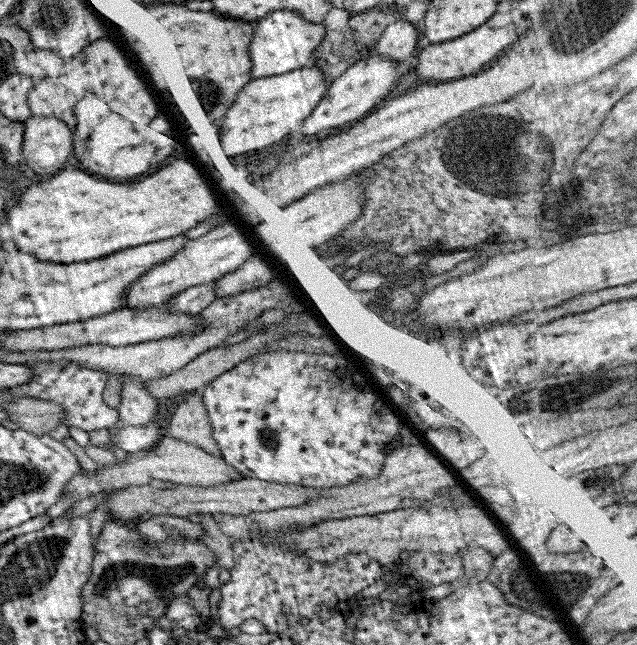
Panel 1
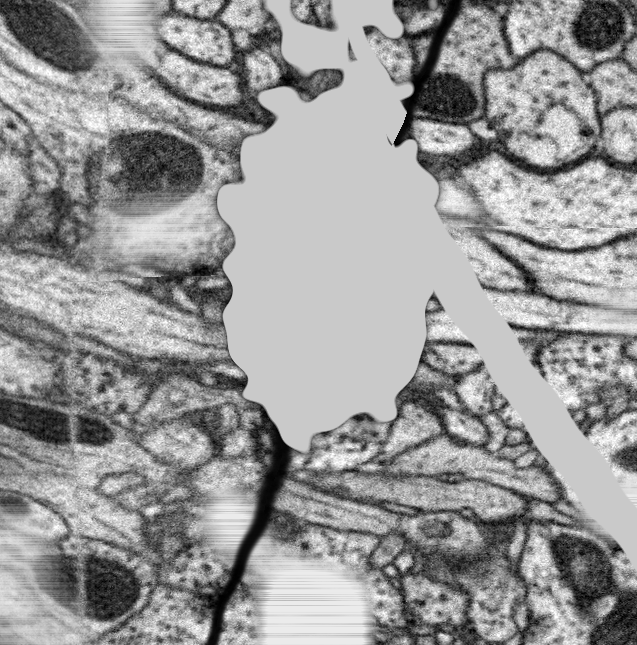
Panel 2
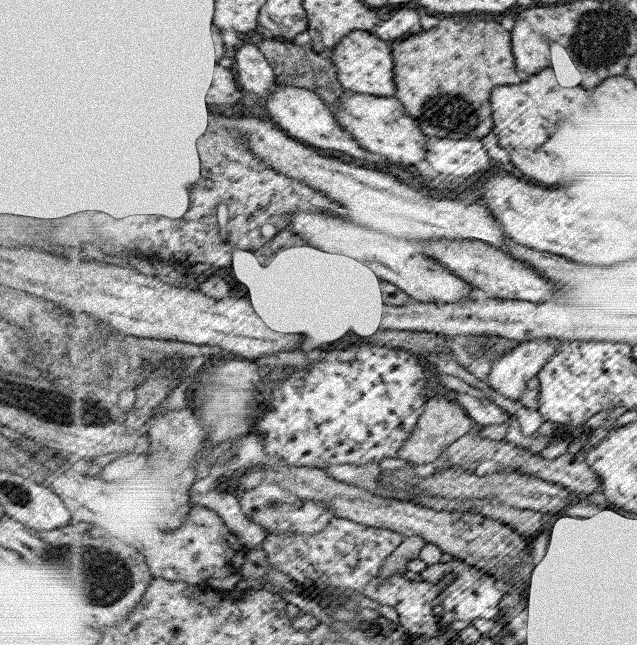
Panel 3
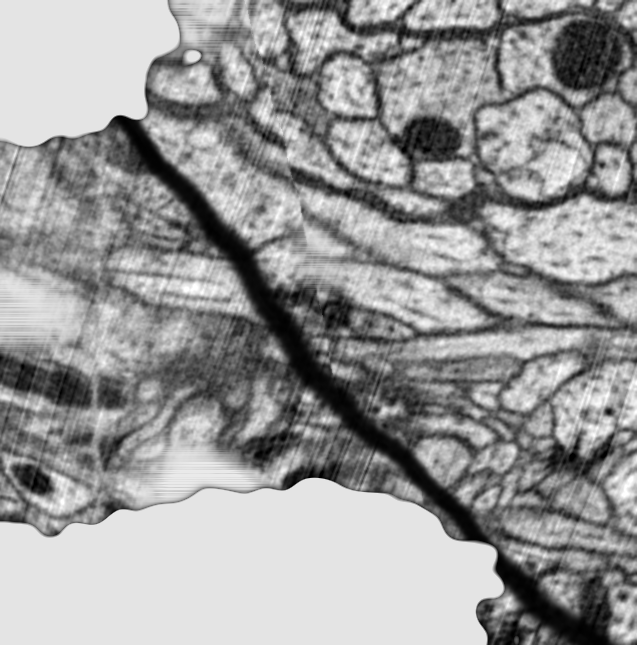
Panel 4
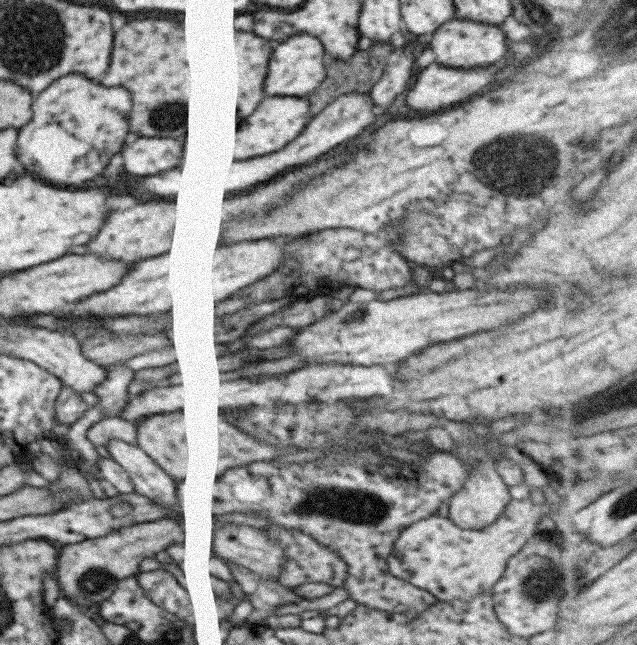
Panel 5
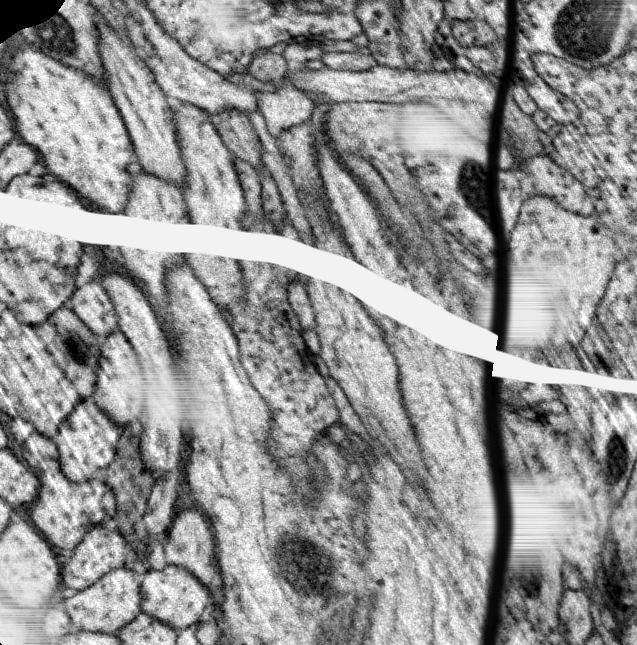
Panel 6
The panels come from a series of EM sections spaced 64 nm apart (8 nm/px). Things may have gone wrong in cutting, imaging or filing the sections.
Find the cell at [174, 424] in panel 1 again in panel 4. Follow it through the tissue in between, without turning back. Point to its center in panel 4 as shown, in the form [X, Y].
[436, 464]

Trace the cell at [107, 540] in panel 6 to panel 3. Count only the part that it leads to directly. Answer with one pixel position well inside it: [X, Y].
[283, 16]

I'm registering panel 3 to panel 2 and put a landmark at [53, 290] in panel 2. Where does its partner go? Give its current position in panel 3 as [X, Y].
[58, 276]

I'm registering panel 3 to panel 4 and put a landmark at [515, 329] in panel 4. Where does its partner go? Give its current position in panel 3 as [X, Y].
[508, 306]

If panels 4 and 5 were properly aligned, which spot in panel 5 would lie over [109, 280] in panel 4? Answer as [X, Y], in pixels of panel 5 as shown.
[553, 304]

